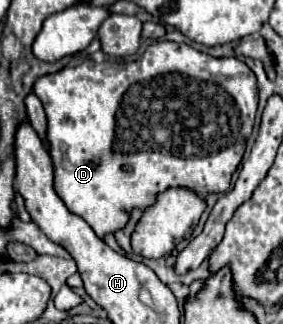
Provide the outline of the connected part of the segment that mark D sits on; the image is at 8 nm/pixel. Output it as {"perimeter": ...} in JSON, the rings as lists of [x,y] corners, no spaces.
{"perimeter":[[[154,42],[148,46],[148,50],[142,54],[140,60],[132,62],[94,62],[92,58],[86,58],[78,66],[66,66],[64,70],[56,74],[46,74],[36,80],[34,94],[42,100],[46,116],[48,116],[48,142],[50,142],[50,156],[54,162],[54,188],[58,196],[64,200],[70,212],[82,216],[90,228],[102,238],[108,232],[116,232],[118,228],[124,228],[128,222],[128,214],[132,208],[146,208],[154,204],[154,198],[158,192],[164,192],[170,186],[186,186],[200,196],[206,196],[210,192],[226,192],[230,186],[230,178],[236,172],[242,156],[244,156],[244,144],[252,132],[254,116],[258,108],[258,88],[256,88],[256,76],[252,70],[238,58],[214,58],[210,54],[202,54],[194,50],[188,44],[176,44],[176,42]]]}

